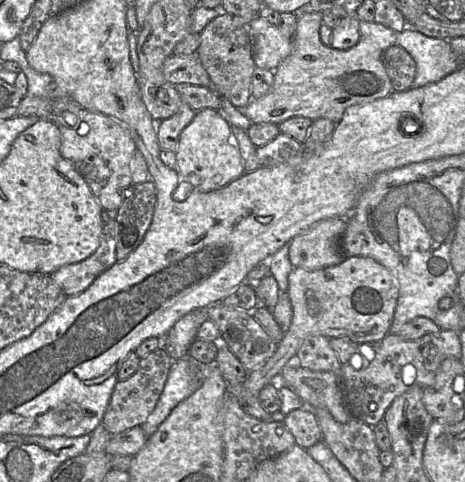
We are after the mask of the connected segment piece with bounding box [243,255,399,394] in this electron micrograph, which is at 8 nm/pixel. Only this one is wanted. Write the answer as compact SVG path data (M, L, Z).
M349 256L341 263L320 270L293 267L286 292L291 300L293 317L274 354L261 366L248 372L243 381L246 390L259 394L268 383L278 379L281 371L294 363L296 354L307 336L328 338L349 337L356 343L383 339L390 330L398 302L399 289L389 270L367 256Z

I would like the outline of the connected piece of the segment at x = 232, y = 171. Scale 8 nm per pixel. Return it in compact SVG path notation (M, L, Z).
M211 108L196 111L193 120L182 130L176 154L176 172L180 176L196 174L200 178L199 192L225 187L245 173L238 143L231 125L223 115Z

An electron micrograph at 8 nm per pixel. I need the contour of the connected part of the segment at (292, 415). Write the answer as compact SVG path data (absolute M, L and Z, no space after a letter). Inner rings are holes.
M311 408L293 410L285 415L283 421L294 436L295 444L302 448L308 449L322 441L320 424Z

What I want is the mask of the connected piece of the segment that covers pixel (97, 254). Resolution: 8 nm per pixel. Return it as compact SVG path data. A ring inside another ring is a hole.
M108 220L103 225L99 247L92 255L80 262L64 265L51 273L52 279L67 296L74 296L86 290L101 273L117 262L116 233L116 220Z

